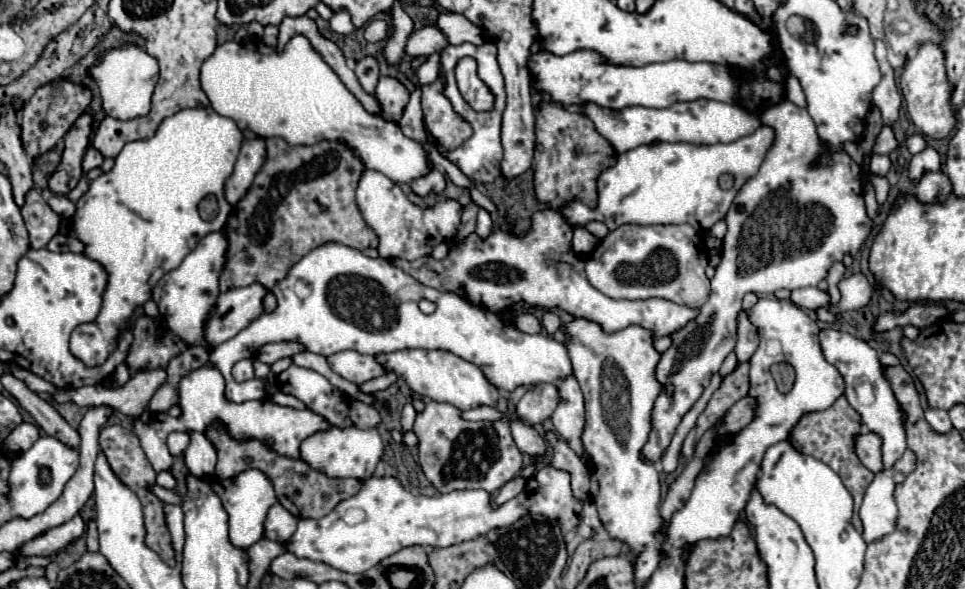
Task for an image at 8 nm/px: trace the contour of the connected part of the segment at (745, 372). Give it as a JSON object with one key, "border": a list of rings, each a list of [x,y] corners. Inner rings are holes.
{"border":[[[749,363],[745,365],[737,365],[733,373],[729,373],[727,377],[723,377],[723,383],[721,387],[713,393],[711,401],[707,403],[707,409],[699,415],[695,427],[691,429],[691,433],[687,435],[685,443],[683,443],[683,455],[685,459],[689,461],[693,457],[693,451],[695,451],[695,445],[699,443],[701,435],[713,427],[719,417],[725,415],[725,411],[735,403],[739,401],[741,397],[747,395],[747,389],[749,389]]]}

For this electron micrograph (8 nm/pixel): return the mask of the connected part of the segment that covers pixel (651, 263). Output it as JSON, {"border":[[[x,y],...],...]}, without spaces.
{"border":[[[621,225],[603,237],[601,245],[585,257],[589,283],[611,299],[667,299],[679,305],[701,309],[709,297],[705,275],[707,247],[703,235],[691,225]]]}

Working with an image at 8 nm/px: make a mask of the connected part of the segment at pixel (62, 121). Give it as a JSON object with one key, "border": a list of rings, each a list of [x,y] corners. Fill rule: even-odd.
{"border":[[[59,79],[37,89],[33,99],[29,99],[21,107],[21,141],[25,145],[27,155],[35,159],[47,153],[51,147],[55,147],[55,143],[61,137],[65,137],[65,133],[71,129],[75,119],[81,113],[85,113],[85,109],[89,107],[89,101],[91,101],[91,91],[81,85],[75,85],[69,79]]]}

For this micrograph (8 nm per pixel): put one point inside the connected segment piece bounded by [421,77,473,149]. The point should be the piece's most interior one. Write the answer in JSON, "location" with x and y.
{"location":[441,120]}

